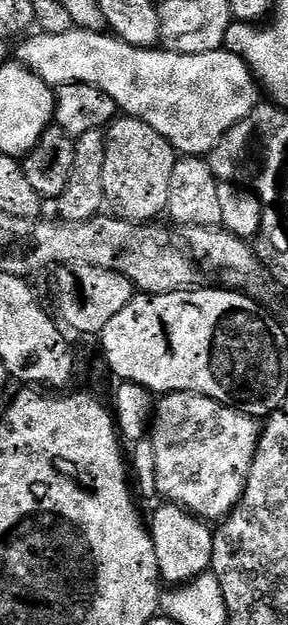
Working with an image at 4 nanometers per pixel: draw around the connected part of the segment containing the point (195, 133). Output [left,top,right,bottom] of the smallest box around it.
[18,28,261,156]

